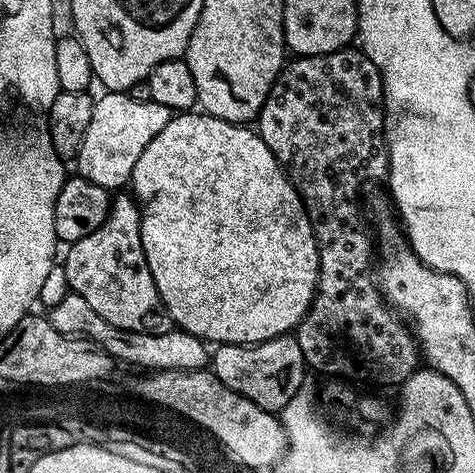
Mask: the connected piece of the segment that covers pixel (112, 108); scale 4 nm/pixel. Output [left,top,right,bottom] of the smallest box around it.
[74,92,174,192]

